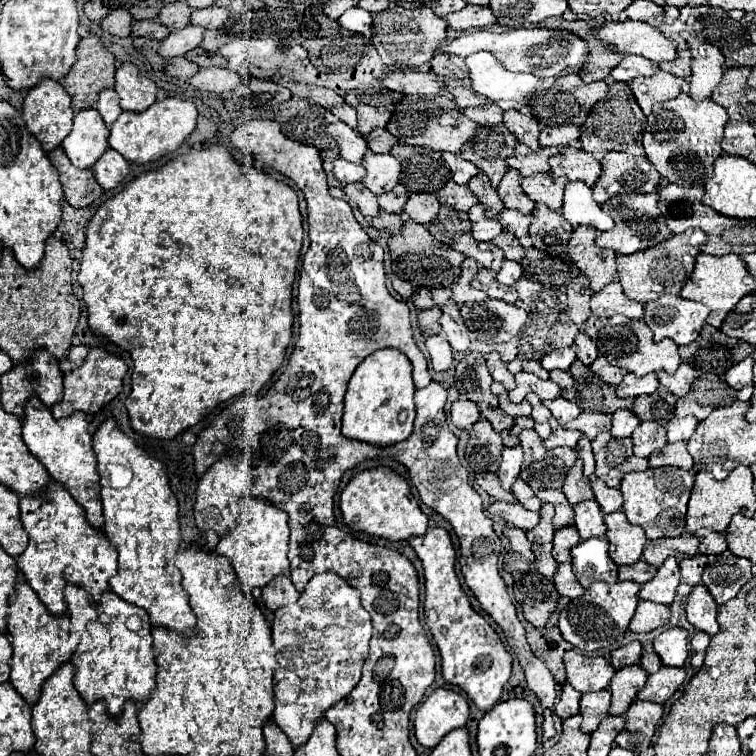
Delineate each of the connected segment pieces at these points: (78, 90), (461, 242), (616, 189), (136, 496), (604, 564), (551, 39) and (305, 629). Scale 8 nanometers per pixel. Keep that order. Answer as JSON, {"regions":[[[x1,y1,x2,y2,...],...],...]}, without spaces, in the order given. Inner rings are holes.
{"regions":[[[92,33,80,41,76,57,72,71,60,83,72,97,72,109,78,113,92,109,102,89,114,87,116,59]],[[440,209,436,215,436,221,428,223,430,235,446,243,448,247,460,251,464,257,472,257,480,263,480,267,490,267,492,263,492,253,490,251,480,251,470,233,470,221,468,215,456,209]],[[608,153,600,163,602,173,592,185,598,205,622,193,652,193,660,183,660,173,644,155]],[[106,419,96,431,94,453,102,485,104,533,118,551,118,573,110,579,112,591,124,601,142,607,148,613,152,627,172,629,190,637,196,627,196,615,188,605,188,593,180,585,182,573,174,565,182,535,178,527,178,501,170,489,164,465,126,437,114,419],[110,463,132,469,134,479,128,487,110,487,110,477,106,473,106,465]],[[584,541,572,547,572,565,574,575,582,587,588,587,594,581,616,583,618,581,618,565,610,559,606,549,602,547,584,547]],[[472,29,460,33,456,39,442,45,442,53,468,57,468,53,476,53,476,49,490,51,500,65,510,71,532,73,536,77,560,77,566,71,578,71,584,65,586,57,586,41,568,33,568,31,552,31,552,29]],[[320,573,308,581,296,605,274,613,272,639,280,665,274,675,274,723,288,735,294,747,300,747,310,739,316,721,360,681,372,639,372,623,360,605,356,589,348,587,336,573]]]}

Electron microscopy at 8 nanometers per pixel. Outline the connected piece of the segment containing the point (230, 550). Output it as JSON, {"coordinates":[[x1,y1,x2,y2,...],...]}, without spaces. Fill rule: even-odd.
{"coordinates":[[240,499,240,515,236,519,236,529,228,533,228,537,220,539,214,553,220,553,230,561,238,575,238,581,242,583,242,591,252,597,254,589,266,587,272,579,288,571,288,535,288,517,284,517,284,511,278,511,264,499]]}

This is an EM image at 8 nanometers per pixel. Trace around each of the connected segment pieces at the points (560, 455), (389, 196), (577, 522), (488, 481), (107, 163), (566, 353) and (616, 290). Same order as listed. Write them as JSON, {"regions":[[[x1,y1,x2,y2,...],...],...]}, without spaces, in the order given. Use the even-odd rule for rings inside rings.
{"regions":[[[524,429,520,433,520,447,524,451,520,479,526,481,534,491,546,487,560,489,576,461,576,451,570,447,544,449,542,439,534,429]],[[392,191,384,193,378,197,378,205,382,211,388,211,388,213,402,213,404,211,404,201,408,197,406,195,396,195]],[[582,501,574,505,574,527,582,539,602,537,606,533,604,513,596,501]],[[482,473,476,477,476,485,480,485,490,497,494,499,500,499,500,501,506,501,506,503,514,503,514,495,510,491,504,491,496,473]],[[108,149,104,157,96,161,96,165,92,167,92,173,100,183,100,187,104,191,110,191,110,189,116,189,126,179,126,175,130,173,130,165,128,161,124,161,124,157,120,157,120,153,116,153,114,149]],[[564,347,564,349,558,349,558,351,552,351,552,353,544,355,540,363,546,371,552,371,552,369,568,369,574,363,574,359,576,359,574,349]],[[612,281,602,291,594,293,590,299,590,307,592,307,592,313,600,319,608,319,616,313,620,313,628,319,642,319,642,313,644,313,642,303,636,303,636,301,624,297,618,281]]]}

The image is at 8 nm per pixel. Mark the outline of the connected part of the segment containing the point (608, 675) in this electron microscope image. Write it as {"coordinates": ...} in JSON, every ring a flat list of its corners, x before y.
{"coordinates":[[576,651,564,655,564,669,566,681,580,693,606,689,616,673,604,657,586,657]]}

